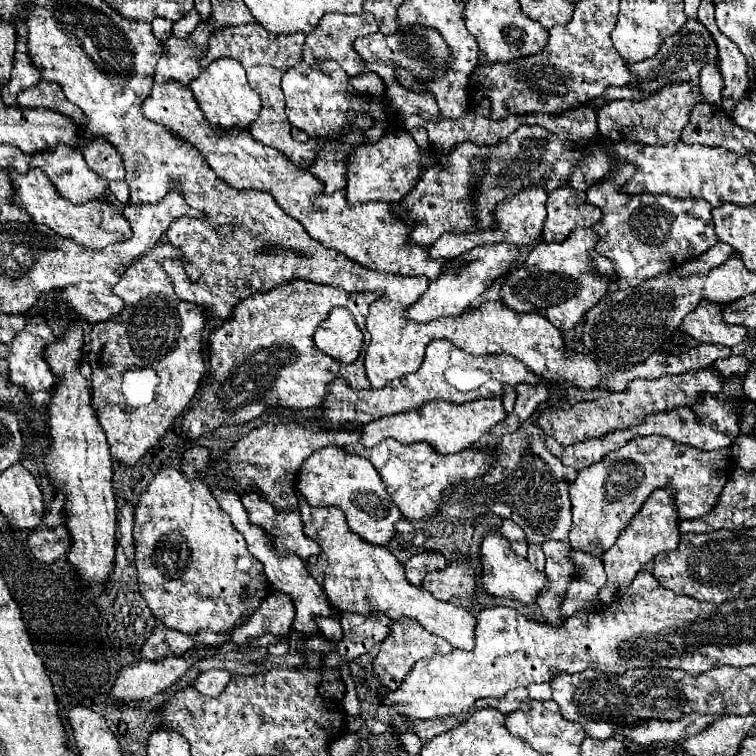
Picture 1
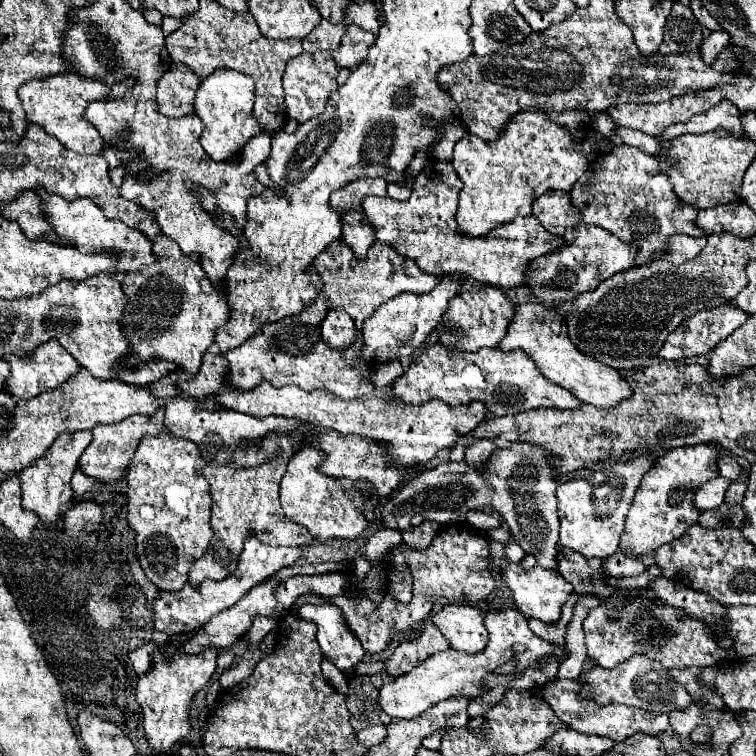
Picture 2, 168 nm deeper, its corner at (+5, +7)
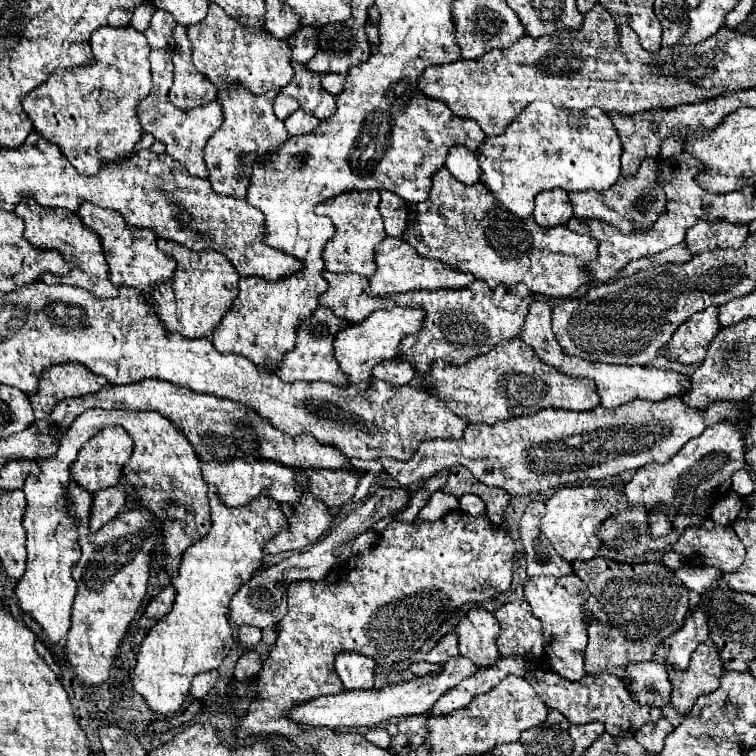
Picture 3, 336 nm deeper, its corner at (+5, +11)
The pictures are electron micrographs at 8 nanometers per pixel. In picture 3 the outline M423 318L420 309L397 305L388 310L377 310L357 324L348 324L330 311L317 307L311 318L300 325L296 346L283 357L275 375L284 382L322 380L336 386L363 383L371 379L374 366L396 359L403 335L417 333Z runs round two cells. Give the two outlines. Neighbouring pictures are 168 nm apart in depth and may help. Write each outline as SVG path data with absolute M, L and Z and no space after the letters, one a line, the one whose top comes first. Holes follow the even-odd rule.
M395 306L388 310L377 310L357 324L348 324L335 333L332 341L332 353L339 363L340 373L348 383L363 383L372 377L373 367L386 360L396 359L403 335L417 333L424 313L416 308Z
M317 307L311 318L300 325L296 333L296 346L283 357L282 363L279 363L278 369L275 370L275 375L284 382L322 380L336 386L347 386L348 380L340 373L339 363L336 363L335 355L332 353L335 333L347 325L348 323L332 315L330 311Z

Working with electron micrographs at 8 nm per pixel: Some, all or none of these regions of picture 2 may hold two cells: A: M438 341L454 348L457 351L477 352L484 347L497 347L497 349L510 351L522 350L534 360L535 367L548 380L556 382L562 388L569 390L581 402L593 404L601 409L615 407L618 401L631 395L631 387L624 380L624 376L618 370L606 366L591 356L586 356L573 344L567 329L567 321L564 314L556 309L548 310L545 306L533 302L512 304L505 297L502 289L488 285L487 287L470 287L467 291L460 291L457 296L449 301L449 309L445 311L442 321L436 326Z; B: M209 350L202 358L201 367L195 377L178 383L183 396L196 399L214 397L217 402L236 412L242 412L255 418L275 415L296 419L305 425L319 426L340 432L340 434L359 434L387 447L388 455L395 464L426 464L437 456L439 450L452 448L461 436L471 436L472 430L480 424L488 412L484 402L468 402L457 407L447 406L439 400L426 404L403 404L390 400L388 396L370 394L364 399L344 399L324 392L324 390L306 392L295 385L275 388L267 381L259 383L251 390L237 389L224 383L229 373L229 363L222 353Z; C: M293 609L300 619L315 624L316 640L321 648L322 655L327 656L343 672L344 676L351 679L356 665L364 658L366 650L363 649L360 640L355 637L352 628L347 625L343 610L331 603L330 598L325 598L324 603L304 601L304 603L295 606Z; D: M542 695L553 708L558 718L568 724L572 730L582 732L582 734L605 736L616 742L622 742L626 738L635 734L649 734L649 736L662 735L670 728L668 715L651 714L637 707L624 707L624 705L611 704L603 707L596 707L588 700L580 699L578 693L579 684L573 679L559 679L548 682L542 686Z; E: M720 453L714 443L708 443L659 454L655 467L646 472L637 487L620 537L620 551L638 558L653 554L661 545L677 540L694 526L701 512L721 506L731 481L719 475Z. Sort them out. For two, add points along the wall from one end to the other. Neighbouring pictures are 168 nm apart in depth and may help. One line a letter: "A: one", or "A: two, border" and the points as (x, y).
A: two, border (516, 305), (509, 323), (496, 346)
B: one
C: one
D: one
E: two, border (718, 475), (704, 481), (692, 493), (692, 506), (700, 512)

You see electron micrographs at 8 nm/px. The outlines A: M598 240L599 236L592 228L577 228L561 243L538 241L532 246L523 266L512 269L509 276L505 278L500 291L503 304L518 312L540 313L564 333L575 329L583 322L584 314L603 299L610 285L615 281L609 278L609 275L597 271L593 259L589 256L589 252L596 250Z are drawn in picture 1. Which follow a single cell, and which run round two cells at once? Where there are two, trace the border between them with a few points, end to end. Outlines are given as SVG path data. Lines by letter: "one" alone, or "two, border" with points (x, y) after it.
A: one

